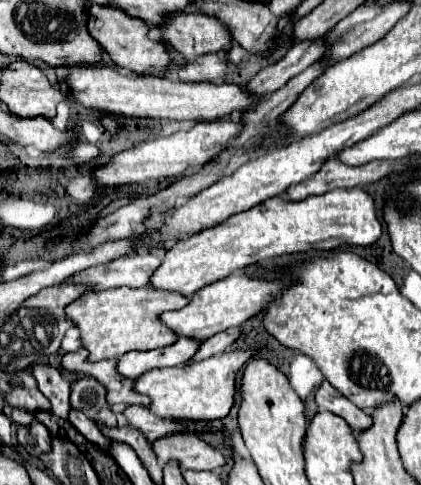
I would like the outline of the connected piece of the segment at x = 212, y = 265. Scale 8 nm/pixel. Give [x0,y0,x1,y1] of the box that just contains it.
[151,188,381,296]

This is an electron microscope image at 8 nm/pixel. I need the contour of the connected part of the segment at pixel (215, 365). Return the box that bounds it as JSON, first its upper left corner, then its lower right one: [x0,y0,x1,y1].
[135,348,261,422]

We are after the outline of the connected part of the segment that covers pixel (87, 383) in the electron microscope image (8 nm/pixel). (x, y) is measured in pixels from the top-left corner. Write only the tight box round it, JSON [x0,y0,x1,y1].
[71,376,117,426]

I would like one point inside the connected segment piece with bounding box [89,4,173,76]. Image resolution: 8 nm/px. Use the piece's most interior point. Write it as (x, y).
(126, 39)

